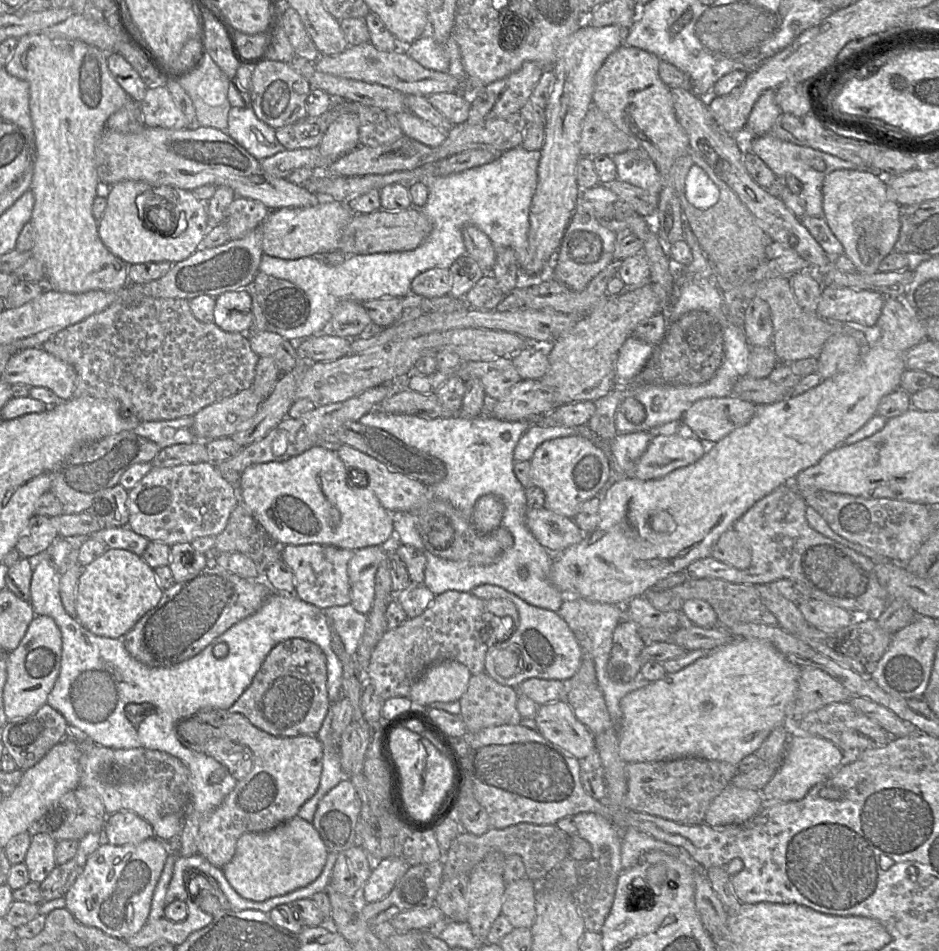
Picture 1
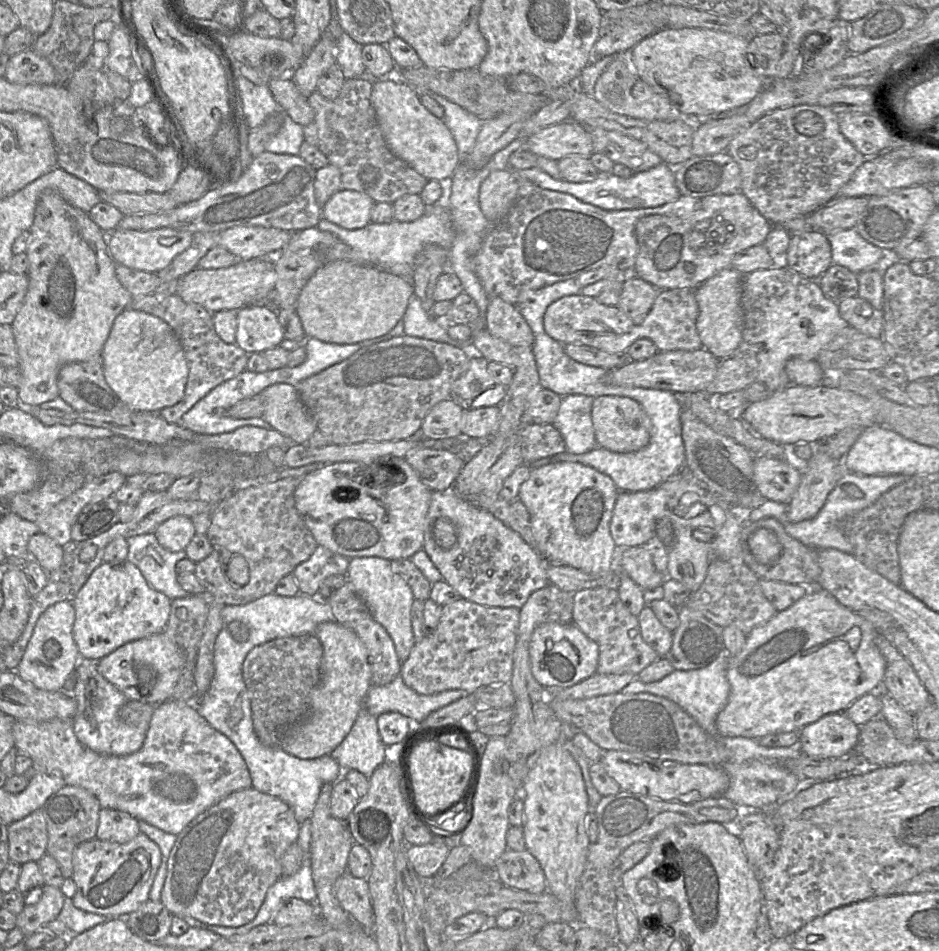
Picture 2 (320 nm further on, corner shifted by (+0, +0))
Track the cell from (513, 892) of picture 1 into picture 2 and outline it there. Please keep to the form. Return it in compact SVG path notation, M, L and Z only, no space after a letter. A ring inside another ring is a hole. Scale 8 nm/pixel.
M506 849L495 866L497 879L505 886L539 894L546 890L546 879L541 865L528 851Z

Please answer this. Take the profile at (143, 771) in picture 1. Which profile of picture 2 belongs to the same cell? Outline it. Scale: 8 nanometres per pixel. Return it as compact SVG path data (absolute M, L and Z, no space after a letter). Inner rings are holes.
M170 700L155 705L142 747L125 756L100 754L86 748L78 741L69 720L15 720L12 732L14 747L33 760L37 773L62 777L66 785L91 792L101 808L126 812L174 835L221 799L252 787L248 768L237 748L198 713L193 703Z

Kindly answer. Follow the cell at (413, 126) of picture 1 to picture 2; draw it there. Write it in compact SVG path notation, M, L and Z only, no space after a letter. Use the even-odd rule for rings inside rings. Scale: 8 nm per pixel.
M393 79L373 83L371 104L389 150L427 180L442 181L453 176L461 161L455 140L444 122L433 116L421 103L420 95L410 85Z

